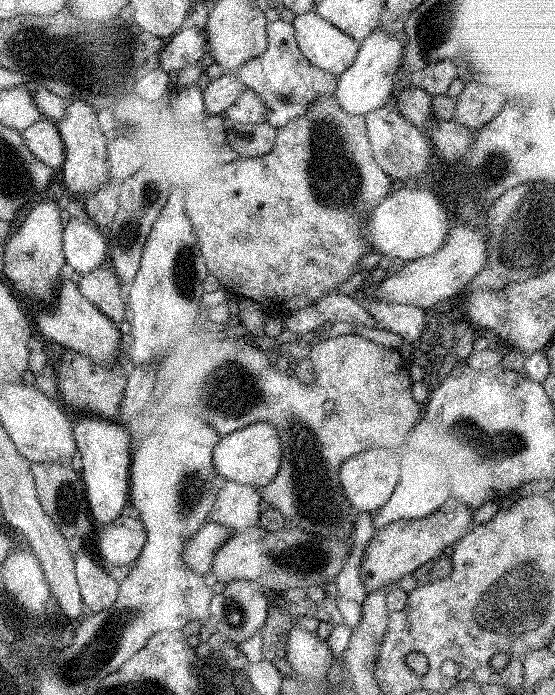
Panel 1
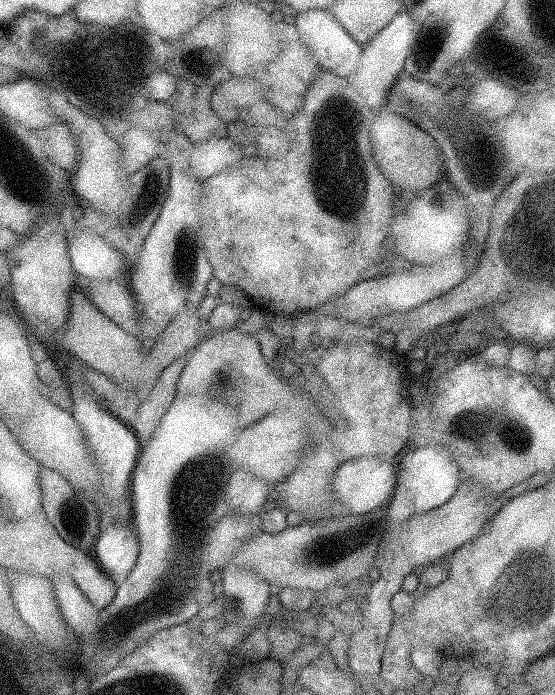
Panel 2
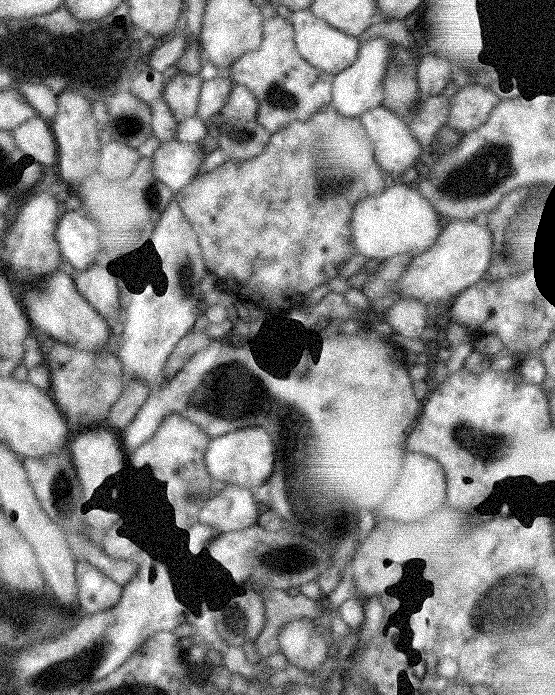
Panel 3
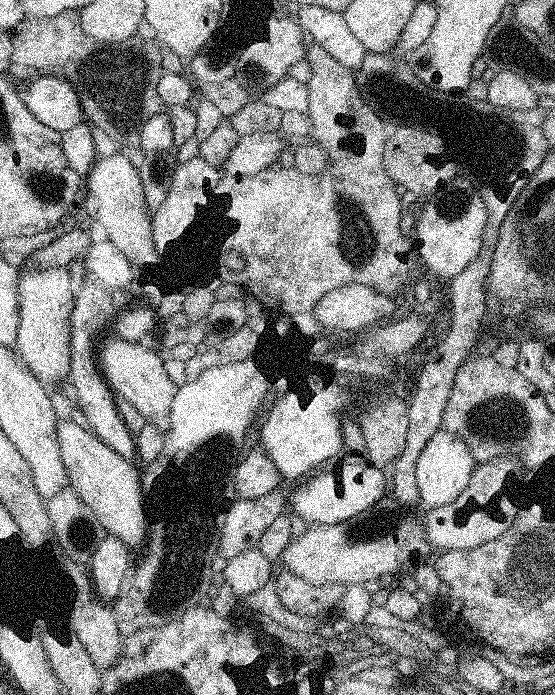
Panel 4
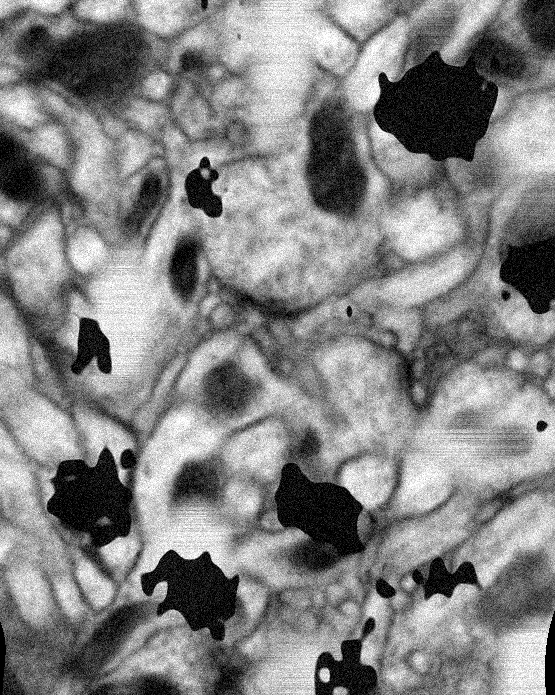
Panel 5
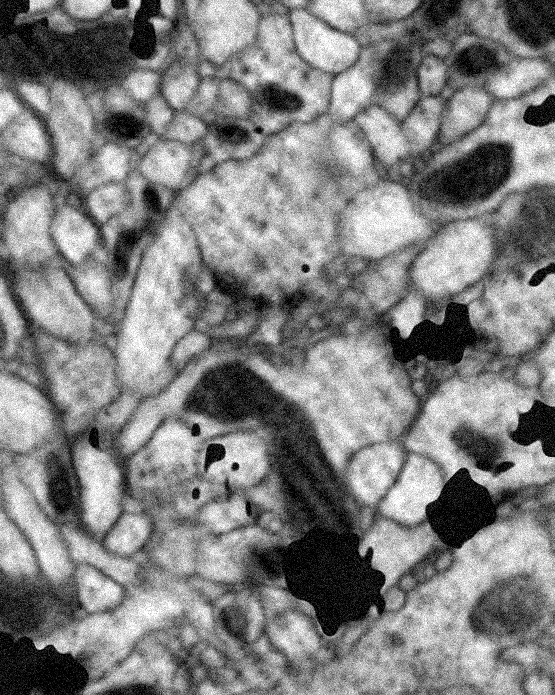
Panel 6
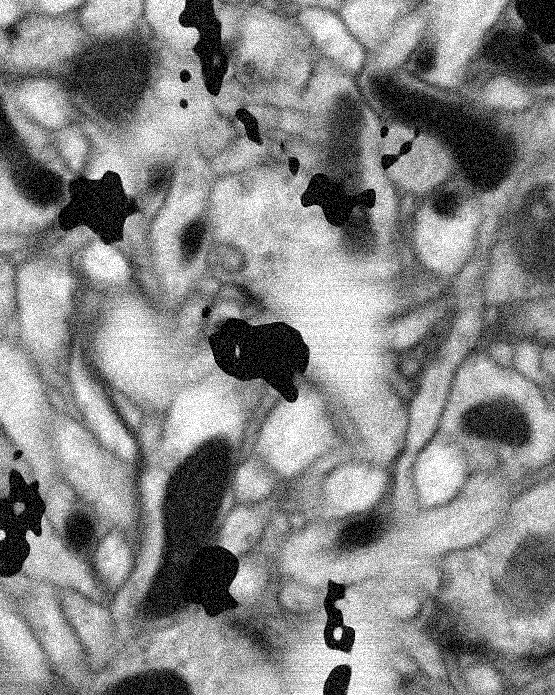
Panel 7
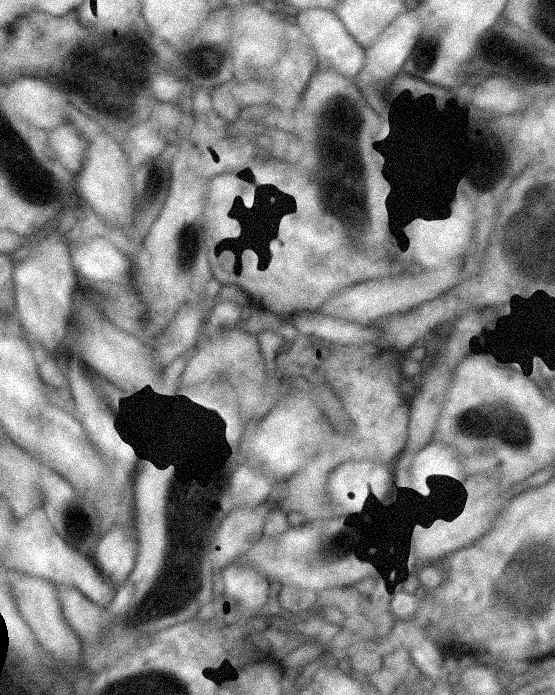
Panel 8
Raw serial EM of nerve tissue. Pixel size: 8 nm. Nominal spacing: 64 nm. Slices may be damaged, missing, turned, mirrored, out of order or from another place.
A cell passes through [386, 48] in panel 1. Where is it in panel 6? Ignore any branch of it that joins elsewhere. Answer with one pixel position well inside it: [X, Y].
[352, 91]

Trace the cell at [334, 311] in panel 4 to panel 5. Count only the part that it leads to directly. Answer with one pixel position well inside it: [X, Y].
[416, 284]

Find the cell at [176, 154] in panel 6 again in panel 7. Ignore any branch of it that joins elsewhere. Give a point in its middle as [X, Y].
[247, 151]

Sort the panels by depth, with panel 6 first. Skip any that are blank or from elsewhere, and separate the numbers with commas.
6, 3, 1, 5, 2, 8, 7, 4

